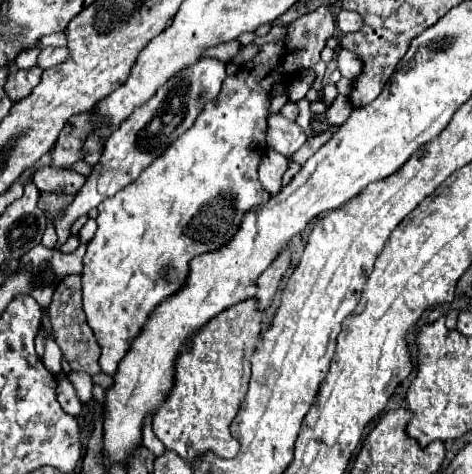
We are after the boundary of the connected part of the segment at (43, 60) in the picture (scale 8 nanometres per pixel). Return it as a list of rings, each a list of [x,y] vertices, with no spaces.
[[[42,47],[40,49],[40,55],[38,55],[38,67],[42,69],[50,69],[54,65],[60,65],[64,63],[68,57],[68,49],[62,47],[62,49],[54,49],[54,47]]]

